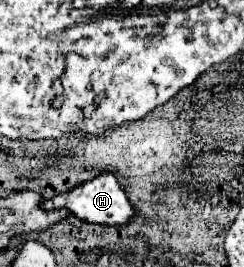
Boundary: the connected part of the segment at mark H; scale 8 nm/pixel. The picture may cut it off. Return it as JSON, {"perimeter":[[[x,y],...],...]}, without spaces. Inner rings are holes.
{"perimeter":[[[104,172],[100,174],[98,178],[70,190],[70,192],[64,192],[64,194],[58,194],[54,196],[52,200],[44,200],[42,206],[46,210],[60,210],[60,208],[66,208],[70,210],[76,218],[84,220],[84,222],[90,222],[90,224],[102,224],[102,226],[126,226],[132,218],[134,218],[134,208],[128,200],[128,196],[124,194],[124,190],[120,188],[118,180],[114,178],[114,174],[110,172]]]}

